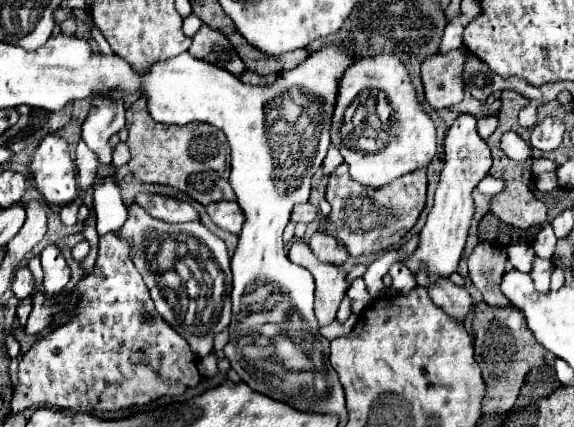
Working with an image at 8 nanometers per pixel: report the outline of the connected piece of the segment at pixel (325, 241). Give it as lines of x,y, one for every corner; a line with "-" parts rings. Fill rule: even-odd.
315,232
315,234
311,236
311,240
309,240
309,246
311,246
313,254
315,254
319,260
327,262
327,264
343,266
343,264
347,262
347,258
349,258
345,246
339,244
335,238
331,238
331,236
325,234
325,232

